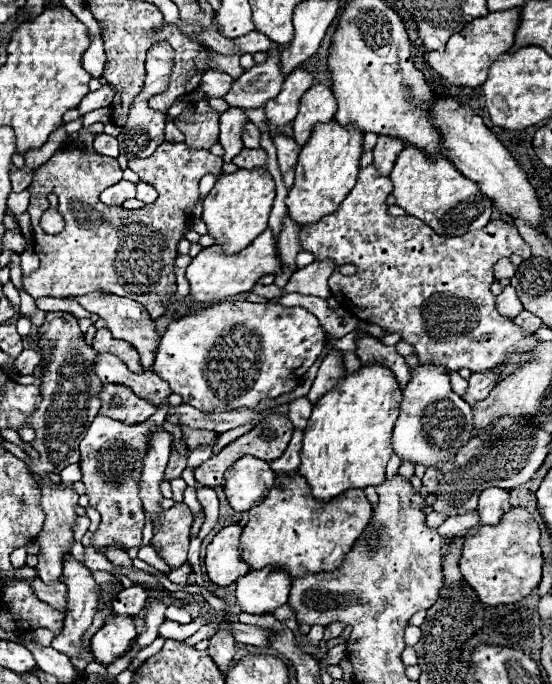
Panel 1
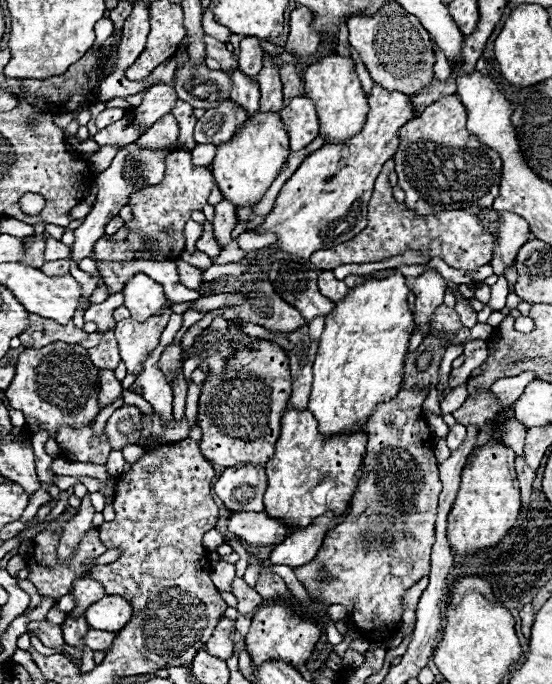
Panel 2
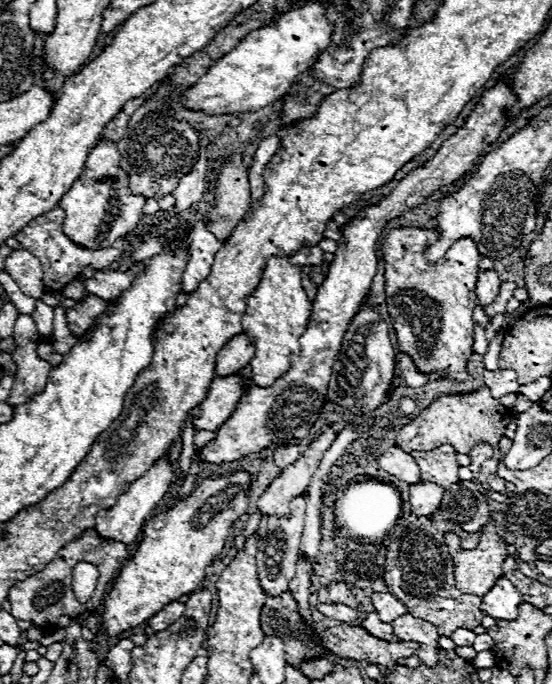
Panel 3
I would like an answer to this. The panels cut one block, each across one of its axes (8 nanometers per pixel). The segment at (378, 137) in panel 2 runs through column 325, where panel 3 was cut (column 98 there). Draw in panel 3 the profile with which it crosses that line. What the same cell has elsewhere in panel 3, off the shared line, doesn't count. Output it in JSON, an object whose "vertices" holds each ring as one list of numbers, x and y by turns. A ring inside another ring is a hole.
{"vertices":[[100,142,88,154,82,176,60,198,60,208,66,212,62,230,74,244,84,248,108,248,136,228,144,204,146,200,142,196,132,196,128,190,128,174,120,168,116,144]]}

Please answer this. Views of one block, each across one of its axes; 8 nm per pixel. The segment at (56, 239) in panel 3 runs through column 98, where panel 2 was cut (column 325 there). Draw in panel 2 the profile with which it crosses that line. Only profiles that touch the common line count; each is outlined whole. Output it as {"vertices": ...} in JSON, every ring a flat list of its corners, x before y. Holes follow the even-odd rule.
{"vertices":[[388,160,376,178,374,194,368,204,368,228,356,234,352,240,342,242,330,250,318,250,310,256,310,262,316,264,320,270,334,270,342,264,364,264,364,262,378,262,390,256,404,254,406,250,420,250,428,256,440,256,448,266,458,270,476,270,492,260,494,250,494,236,490,230,482,228,476,216,464,210,448,210,438,212,432,218,416,218,412,210,404,210,404,202,396,202,392,196,392,186,388,182,388,172,394,170,394,160]]}

